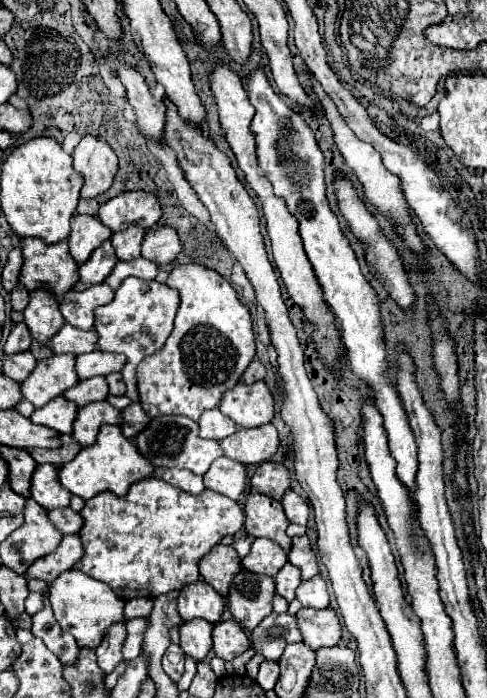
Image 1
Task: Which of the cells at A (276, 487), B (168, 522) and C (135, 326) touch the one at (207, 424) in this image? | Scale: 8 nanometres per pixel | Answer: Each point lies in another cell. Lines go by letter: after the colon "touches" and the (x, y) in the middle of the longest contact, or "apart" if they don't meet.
A: apart
B: apart
C: apart

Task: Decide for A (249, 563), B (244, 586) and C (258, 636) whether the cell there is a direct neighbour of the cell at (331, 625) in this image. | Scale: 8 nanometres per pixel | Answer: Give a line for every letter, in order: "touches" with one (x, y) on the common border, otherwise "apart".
A: apart
B: apart
C: touches (298, 628)

